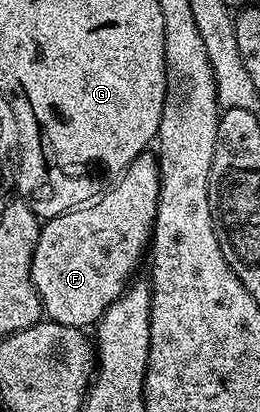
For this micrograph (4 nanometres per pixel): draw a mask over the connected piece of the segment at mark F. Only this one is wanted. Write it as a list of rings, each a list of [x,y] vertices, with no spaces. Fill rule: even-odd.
[[[144,154],[136,158],[98,200],[55,216],[40,227],[31,263],[31,277],[37,286],[46,319],[56,320],[61,326],[84,330],[98,324],[105,310],[126,290],[136,275],[135,267],[138,266],[139,259],[142,256],[144,258],[145,249],[151,242],[151,234],[155,231],[158,202],[159,165],[154,155]]]

